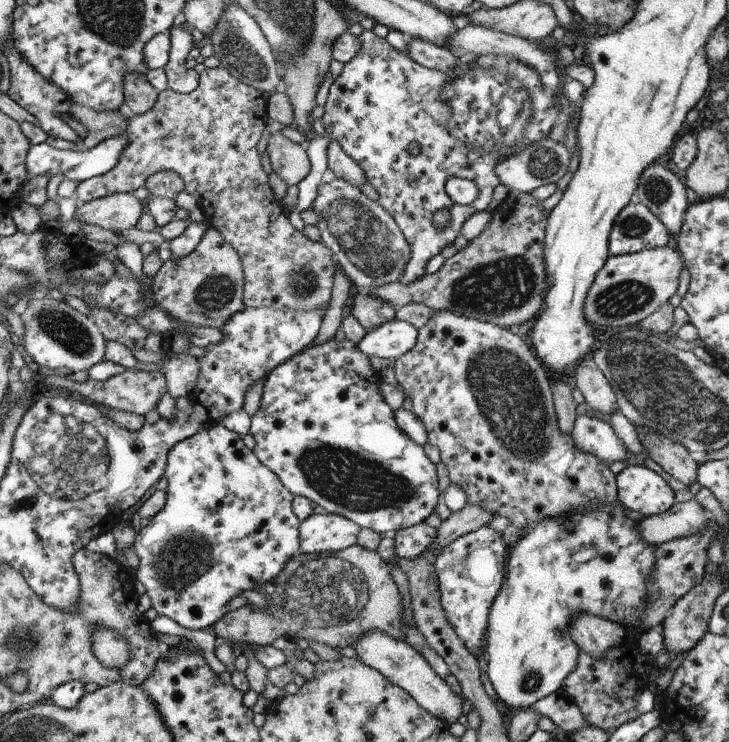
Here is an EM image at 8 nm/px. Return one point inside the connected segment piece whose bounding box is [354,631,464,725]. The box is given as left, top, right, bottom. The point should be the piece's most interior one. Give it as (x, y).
(398, 662)

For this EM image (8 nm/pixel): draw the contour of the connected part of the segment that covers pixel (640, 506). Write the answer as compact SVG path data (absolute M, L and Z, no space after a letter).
M628 466L615 476L618 502L645 517L667 512L676 502L674 490L656 472Z

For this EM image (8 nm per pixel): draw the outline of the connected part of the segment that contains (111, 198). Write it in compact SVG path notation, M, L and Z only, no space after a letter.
M116 193L88 203L79 203L74 219L81 226L85 223L124 233L135 228L145 210L144 202L138 200L133 193Z

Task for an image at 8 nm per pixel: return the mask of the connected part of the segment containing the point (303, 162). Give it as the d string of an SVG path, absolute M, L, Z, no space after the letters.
M280 131L268 138L266 152L270 157L273 172L286 182L288 187L298 185L311 172L306 151L305 145L288 140Z

